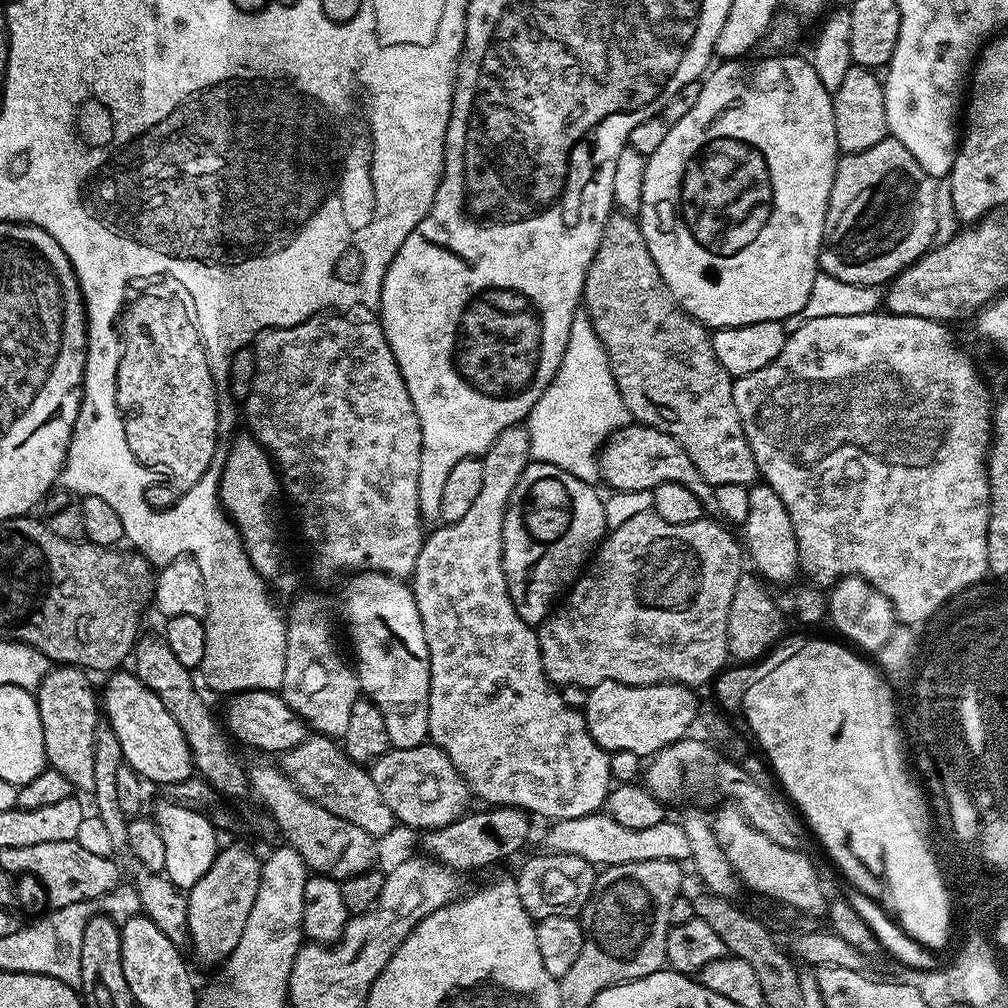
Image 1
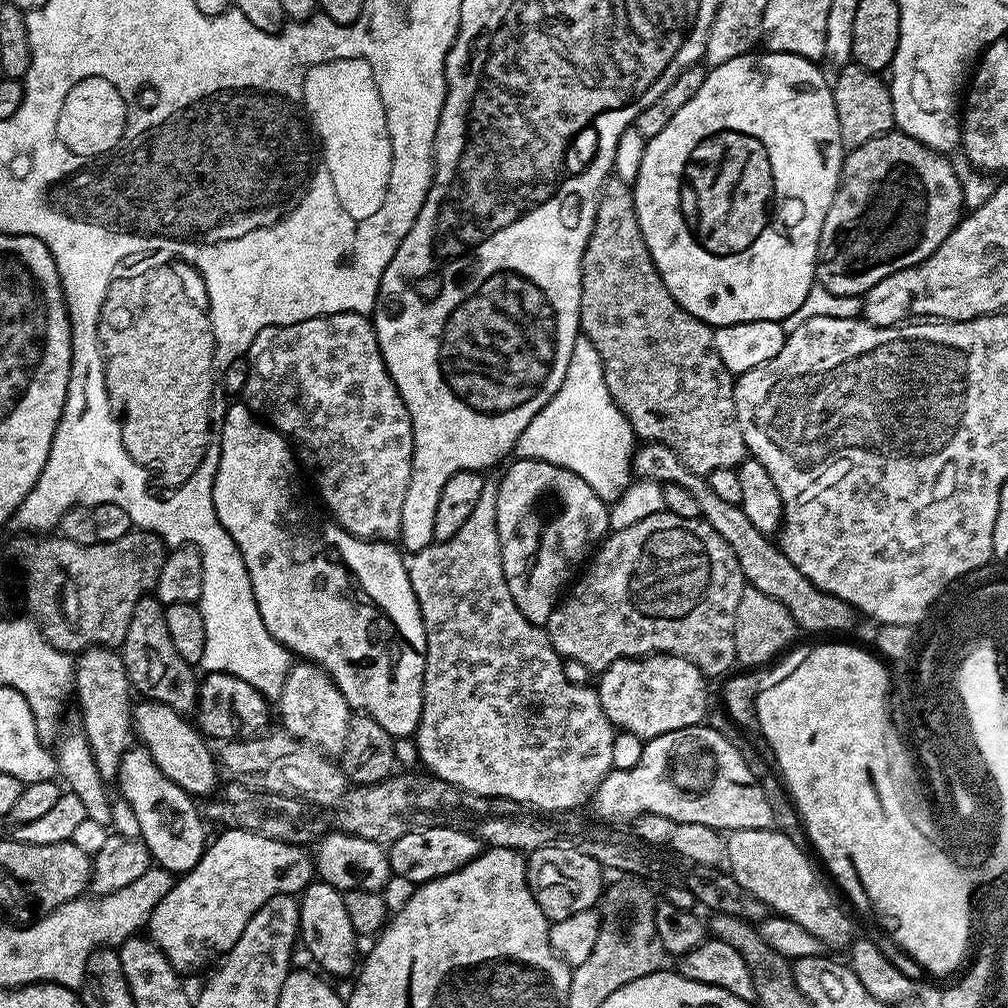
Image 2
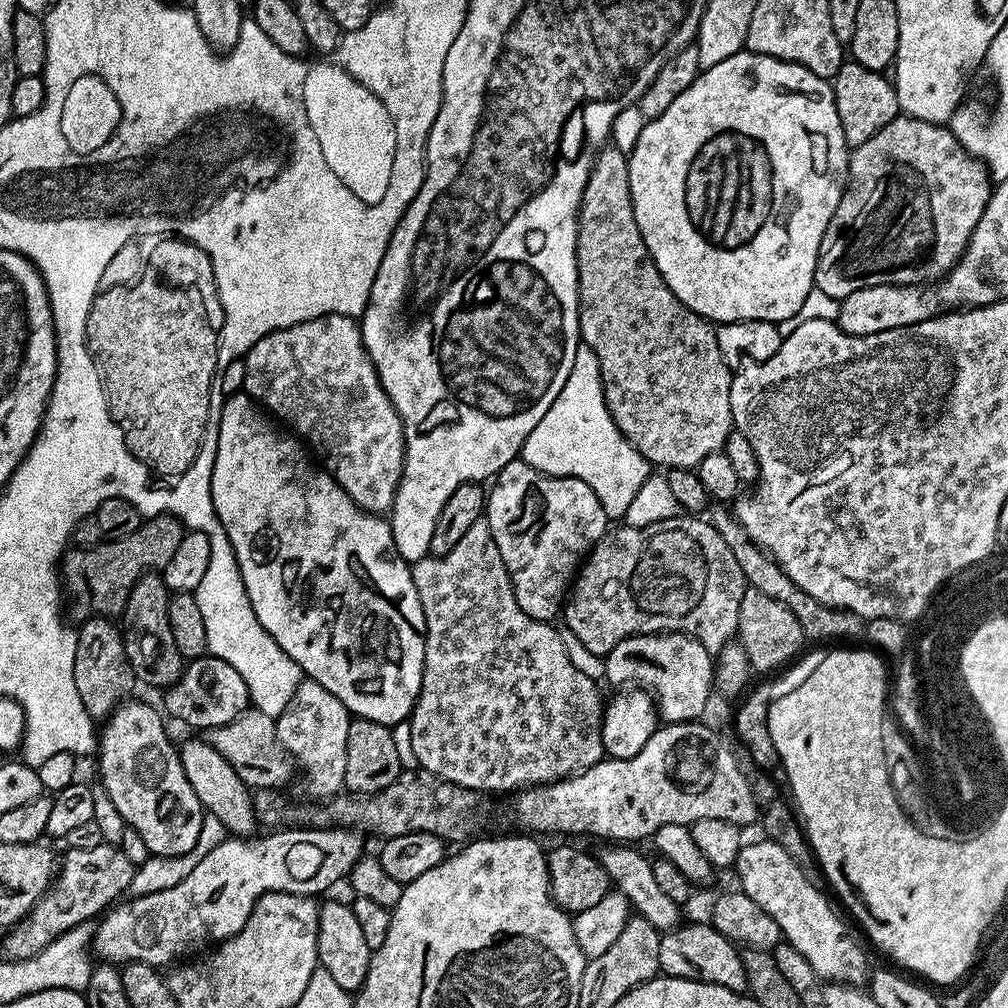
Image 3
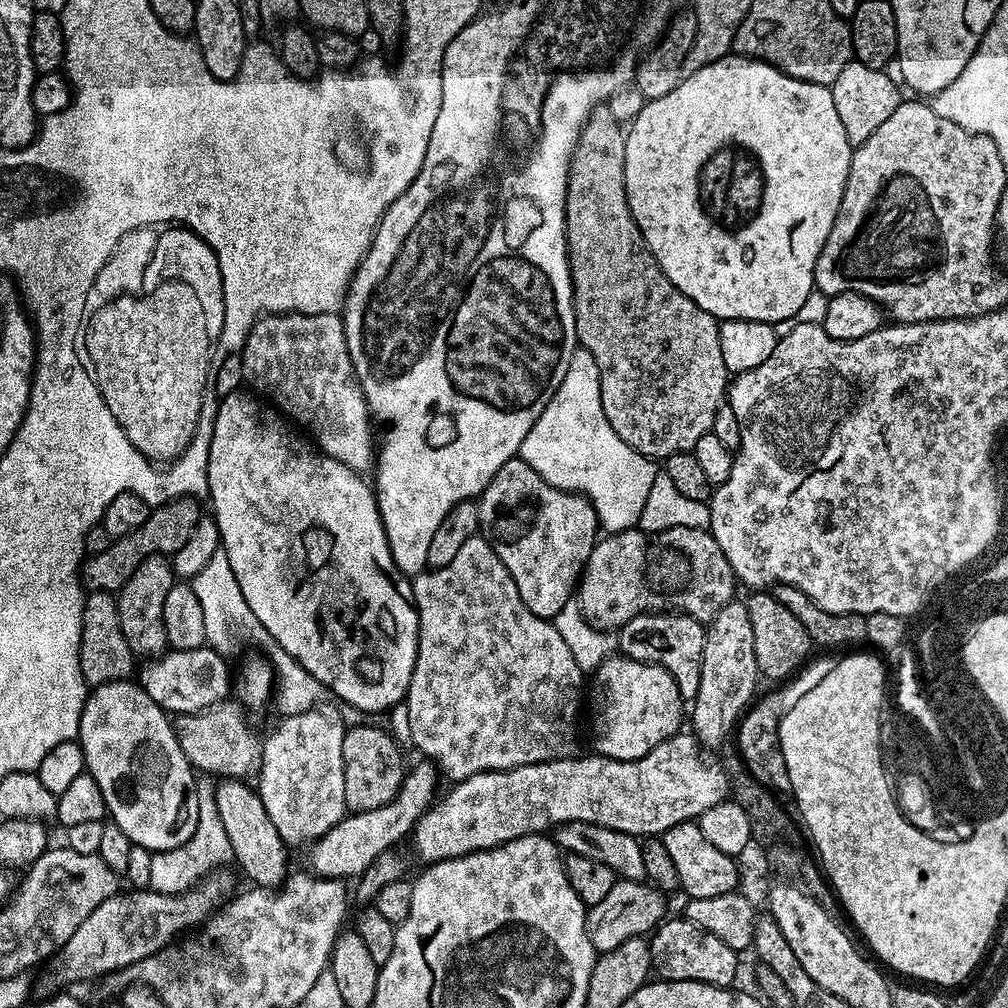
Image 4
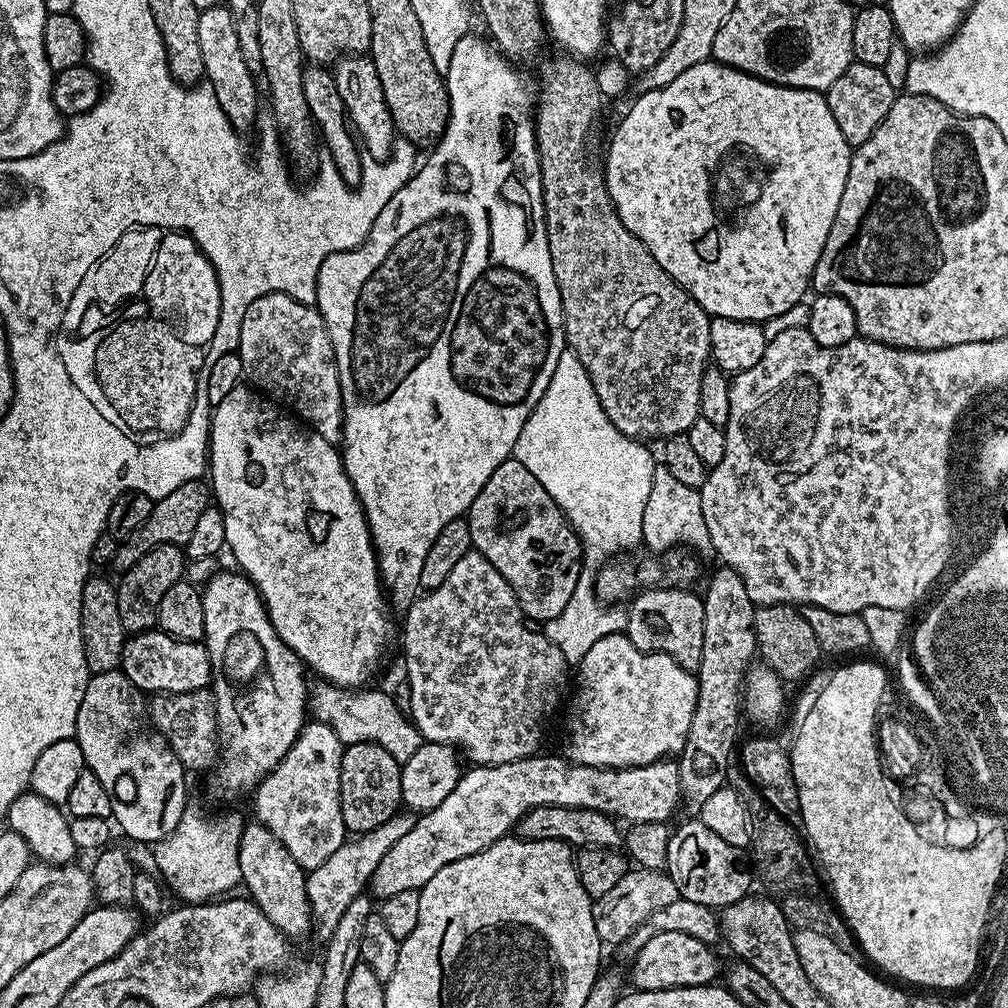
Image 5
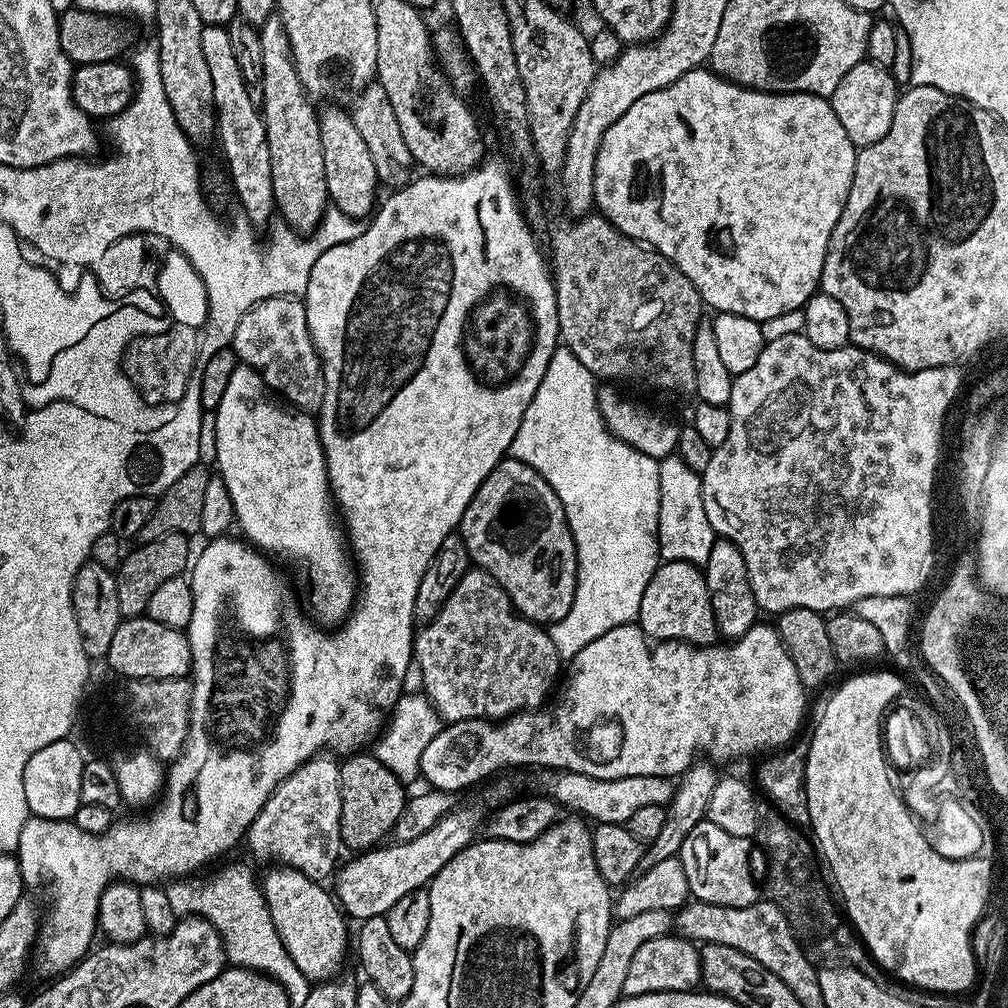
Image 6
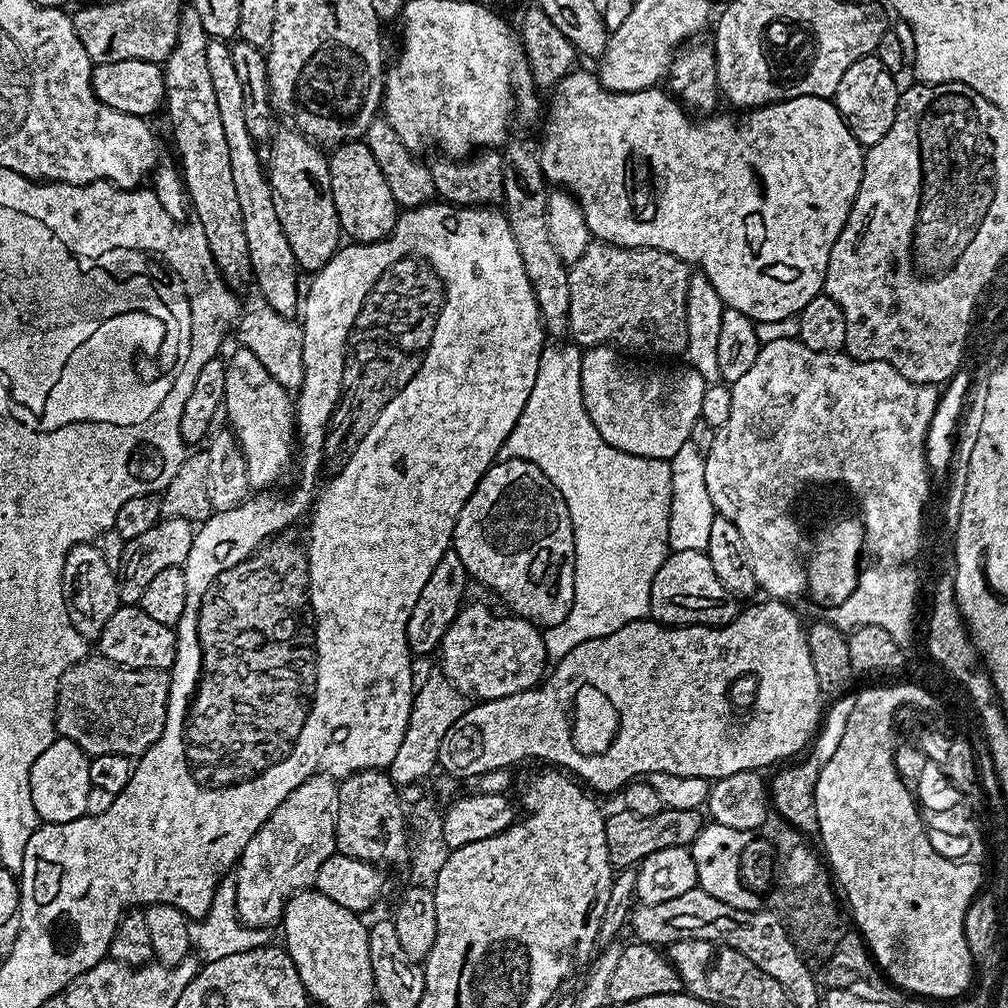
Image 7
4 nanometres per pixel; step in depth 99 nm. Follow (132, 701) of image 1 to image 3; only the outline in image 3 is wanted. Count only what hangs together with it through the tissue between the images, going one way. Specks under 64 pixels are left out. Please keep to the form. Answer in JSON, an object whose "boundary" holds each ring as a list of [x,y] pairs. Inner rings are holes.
{"boundary":[[[207,739],[188,740],[178,748],[182,770],[186,770],[186,778],[190,786],[194,786],[194,794],[198,794],[198,802],[205,813],[218,818],[225,826],[228,834],[236,838],[252,838],[257,835],[258,821],[254,810],[253,789],[244,783],[244,779],[208,744]]]}

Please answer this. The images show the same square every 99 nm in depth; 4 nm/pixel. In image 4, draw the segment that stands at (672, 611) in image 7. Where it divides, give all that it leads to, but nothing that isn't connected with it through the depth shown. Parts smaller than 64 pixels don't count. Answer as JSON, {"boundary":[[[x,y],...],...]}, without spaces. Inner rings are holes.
{"boundary":[[[647,612],[630,618],[618,629],[618,648],[631,660],[662,666],[674,678],[681,697],[692,702],[702,675],[705,625],[684,612]]]}

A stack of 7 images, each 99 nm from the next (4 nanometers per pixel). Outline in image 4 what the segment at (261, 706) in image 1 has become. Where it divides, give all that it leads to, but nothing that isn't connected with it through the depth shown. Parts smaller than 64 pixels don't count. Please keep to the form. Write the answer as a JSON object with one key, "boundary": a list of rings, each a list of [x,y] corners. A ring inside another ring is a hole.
{"boundary":[[[211,646],[195,648],[194,650],[178,650],[177,648],[165,651],[163,656],[149,659],[141,663],[138,668],[138,683],[158,706],[169,714],[194,714],[214,706],[220,700],[229,699],[230,689],[234,680],[228,676],[228,664],[223,655]]]}

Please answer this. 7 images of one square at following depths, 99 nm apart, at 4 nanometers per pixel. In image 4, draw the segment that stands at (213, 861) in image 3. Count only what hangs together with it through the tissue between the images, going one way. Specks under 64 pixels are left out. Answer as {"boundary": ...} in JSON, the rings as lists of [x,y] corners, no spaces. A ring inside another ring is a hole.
{"boundary":[[[420,762],[407,769],[404,781],[398,794],[386,806],[378,806],[378,810],[366,810],[345,815],[326,835],[311,845],[307,867],[315,875],[330,879],[344,880],[358,878],[387,848],[396,848],[399,840],[409,835],[416,823],[423,818],[425,812],[432,807],[436,796],[436,776],[438,769],[431,762]],[[211,871],[193,888],[187,888],[176,896],[151,890],[124,890],[106,898],[106,902],[102,902],[102,906],[98,906],[98,910],[94,910],[55,953],[56,965],[48,976],[49,982],[76,984],[79,980],[99,981],[100,977],[109,976],[111,972],[162,950],[181,934],[204,924],[234,896],[232,876],[226,871]]]}

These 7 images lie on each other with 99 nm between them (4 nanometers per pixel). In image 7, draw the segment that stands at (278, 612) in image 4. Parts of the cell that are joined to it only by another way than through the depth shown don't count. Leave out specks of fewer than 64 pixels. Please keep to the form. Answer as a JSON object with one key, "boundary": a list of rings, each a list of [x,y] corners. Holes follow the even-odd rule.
{"boundary":[[[237,347],[236,353],[226,360],[226,390],[223,411],[228,411],[231,431],[240,442],[248,467],[248,482],[253,489],[264,490],[276,486],[280,475],[294,460],[296,417],[294,400],[289,389],[272,380],[272,375],[258,362],[258,357],[250,354],[248,348]]]}

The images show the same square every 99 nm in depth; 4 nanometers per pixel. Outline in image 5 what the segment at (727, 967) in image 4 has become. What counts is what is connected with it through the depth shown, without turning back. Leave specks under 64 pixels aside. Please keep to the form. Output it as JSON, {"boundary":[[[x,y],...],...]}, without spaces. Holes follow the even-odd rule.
{"boundary":[[[675,930],[654,934],[654,938],[650,938],[650,942],[646,942],[646,946],[642,946],[642,950],[638,950],[635,960],[631,961],[631,987],[637,992],[653,992],[654,990],[670,990],[671,988],[702,988],[711,985],[715,981],[712,979],[716,975],[717,979],[722,972],[722,964],[720,968],[720,960],[716,957],[716,950],[711,944],[693,938],[690,934],[678,934]]]}

